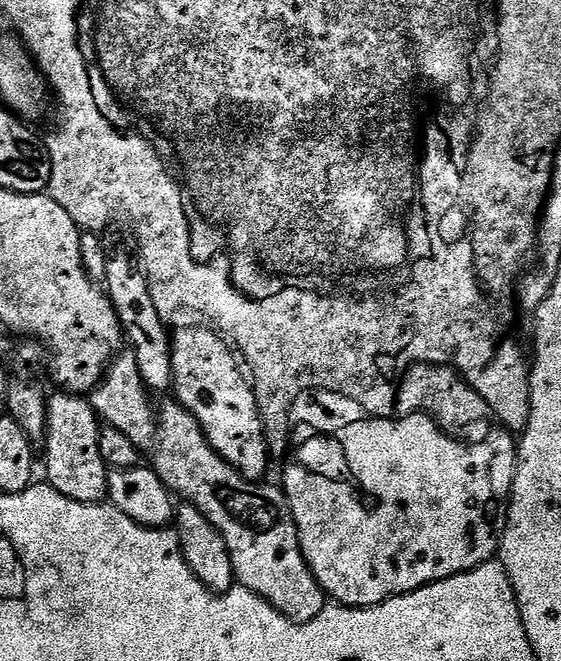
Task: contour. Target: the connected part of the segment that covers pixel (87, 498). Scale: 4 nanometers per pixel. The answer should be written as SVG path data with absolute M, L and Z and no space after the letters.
M56 394L47 397L48 427L42 437L44 448L48 451L48 484L58 494L66 494L74 502L98 504L108 500L109 465L104 465L104 456L100 453L100 428L102 421L96 415L91 403L80 394Z

